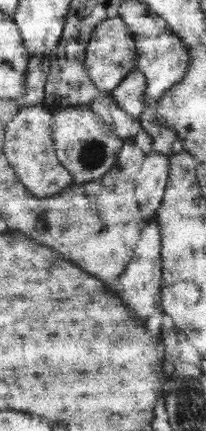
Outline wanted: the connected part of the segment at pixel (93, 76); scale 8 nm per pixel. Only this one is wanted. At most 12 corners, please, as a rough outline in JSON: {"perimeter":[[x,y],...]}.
{"perimeter":[[120,16],[96,26],[86,72],[102,92],[136,68],[132,31]]}

